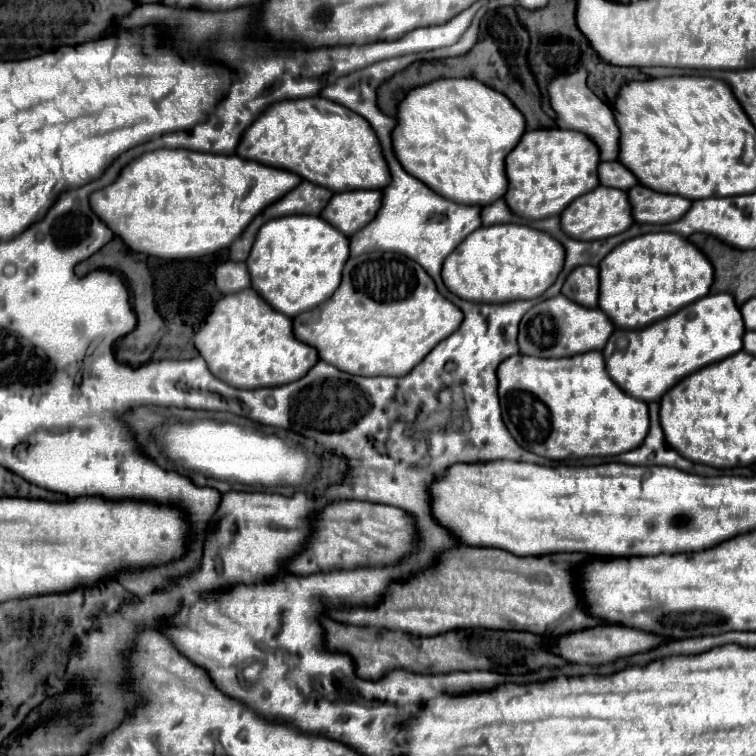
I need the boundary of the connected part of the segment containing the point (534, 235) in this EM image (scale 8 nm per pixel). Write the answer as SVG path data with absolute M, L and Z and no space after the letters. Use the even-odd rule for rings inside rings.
M524 224L482 226L472 232L444 260L442 280L446 288L468 302L504 304L542 296L556 280L564 264L564 248L546 232Z

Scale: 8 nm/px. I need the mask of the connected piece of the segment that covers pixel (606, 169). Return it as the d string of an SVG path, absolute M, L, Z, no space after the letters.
M602 162L598 168L598 180L602 186L610 186L618 190L628 190L638 184L636 176L620 162Z

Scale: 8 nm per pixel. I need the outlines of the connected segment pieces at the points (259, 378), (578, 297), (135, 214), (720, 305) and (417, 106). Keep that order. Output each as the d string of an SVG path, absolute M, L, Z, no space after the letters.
M252 288L222 296L202 330L196 334L194 346L206 360L208 370L232 386L284 385L306 376L306 372L318 362L316 350L294 338L292 320L270 308L264 298L252 292Z
M574 268L562 286L562 294L572 302L594 308L598 304L598 268Z
M160 148L132 160L110 186L90 194L90 204L96 216L100 216L100 220L104 220L104 224L108 224L108 228L112 228L112 232L120 236L130 250L162 260L186 260L228 248L256 214L260 214L268 204L280 200L280 196L288 194L300 182L302 178L288 170L244 160L236 154L222 156L186 148Z
M708 294L642 330L616 330L602 350L612 380L630 396L658 402L688 374L742 350L744 322L730 294Z
M444 78L414 88L398 104L392 146L402 168L424 182L428 188L436 190L436 194L468 206L486 206L506 194L508 182L504 164L500 164L500 160L504 160L508 152L512 152L524 130L524 116L520 116L520 110L504 94L474 78Z

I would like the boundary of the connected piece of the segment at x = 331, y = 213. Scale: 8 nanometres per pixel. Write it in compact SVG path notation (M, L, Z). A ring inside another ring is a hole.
M354 190L334 194L322 216L328 224L336 226L344 236L352 236L364 228L380 210L380 190Z

